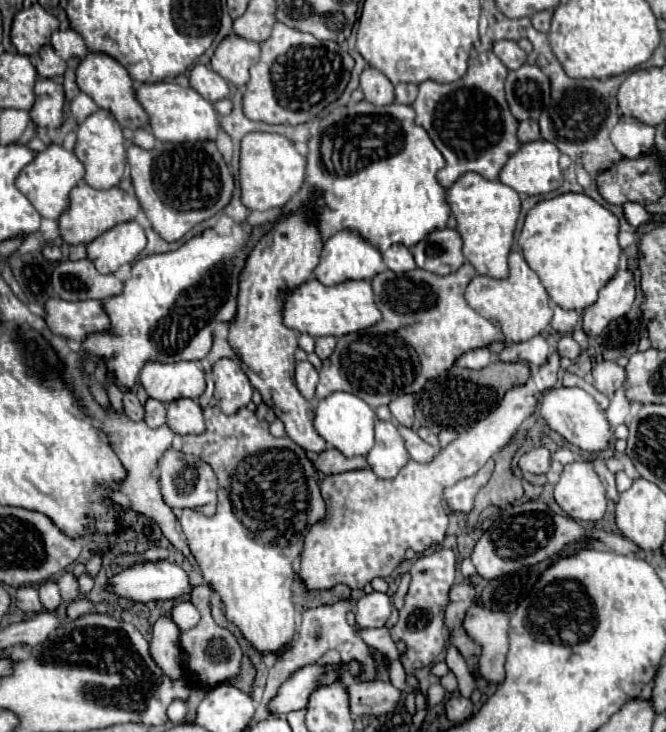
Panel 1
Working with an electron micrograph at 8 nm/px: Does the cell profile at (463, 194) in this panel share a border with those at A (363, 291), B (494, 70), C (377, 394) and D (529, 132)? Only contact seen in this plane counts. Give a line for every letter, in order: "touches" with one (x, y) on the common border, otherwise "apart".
A: apart
B: touches (476, 173)
C: touches (472, 266)
D: apart

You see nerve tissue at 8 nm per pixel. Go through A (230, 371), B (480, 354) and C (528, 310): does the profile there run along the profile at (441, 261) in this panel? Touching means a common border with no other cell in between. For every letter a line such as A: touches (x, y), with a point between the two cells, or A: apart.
A: apart
B: apart
C: apart

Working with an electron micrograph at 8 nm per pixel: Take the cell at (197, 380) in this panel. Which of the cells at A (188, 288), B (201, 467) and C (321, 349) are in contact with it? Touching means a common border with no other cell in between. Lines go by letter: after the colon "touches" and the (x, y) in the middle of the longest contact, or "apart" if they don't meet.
A: touches (163, 362)
B: apart
C: apart

